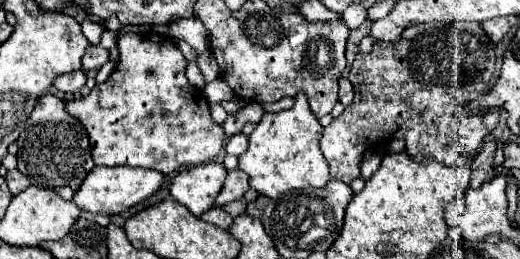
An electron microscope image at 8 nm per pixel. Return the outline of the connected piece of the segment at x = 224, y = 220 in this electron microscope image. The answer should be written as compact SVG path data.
M212 207L210 211L206 211L202 215L202 219L216 225L216 227L220 227L220 229L228 229L232 225L232 217L222 207Z

